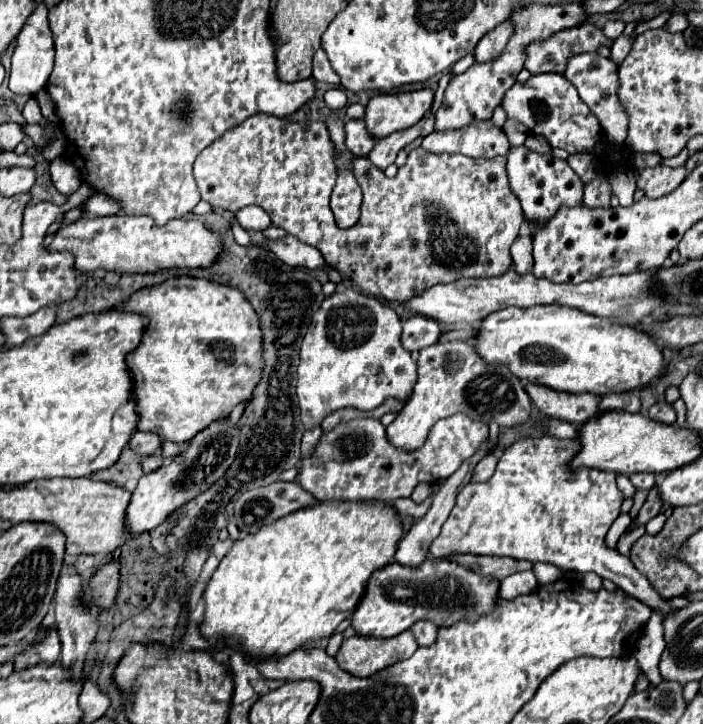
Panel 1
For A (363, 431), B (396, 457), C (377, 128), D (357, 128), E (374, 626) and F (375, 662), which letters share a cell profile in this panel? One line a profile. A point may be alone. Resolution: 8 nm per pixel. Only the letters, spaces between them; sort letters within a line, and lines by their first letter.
A B
C
D
E
F

